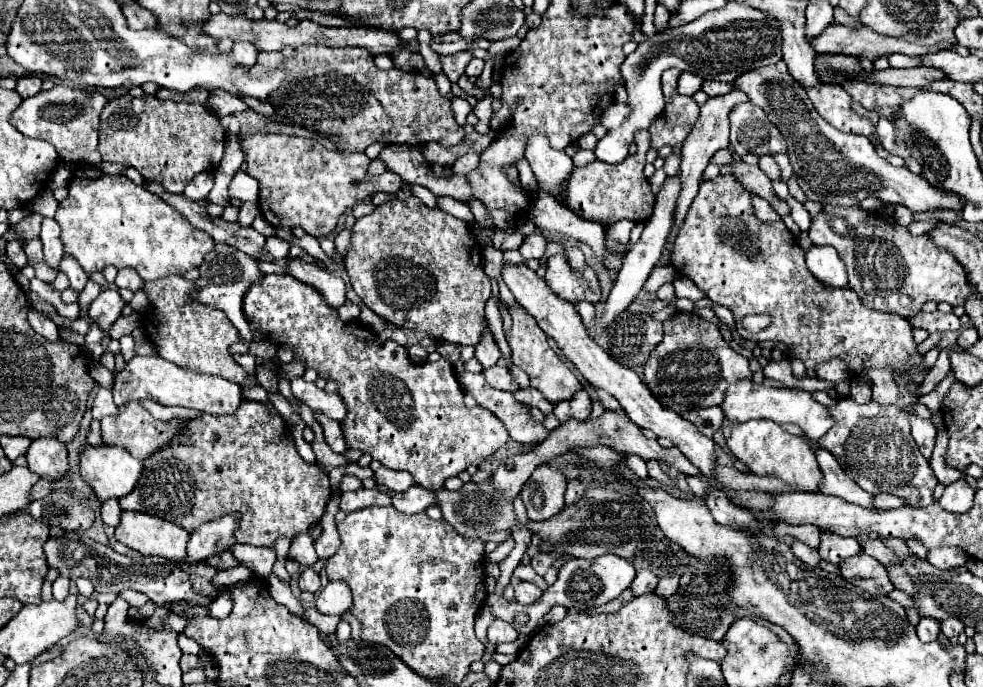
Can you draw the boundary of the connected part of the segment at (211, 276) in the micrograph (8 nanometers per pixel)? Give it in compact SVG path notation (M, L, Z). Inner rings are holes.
M217 243L213 247L213 251L209 251L205 255L205 261L199 267L199 271L201 271L201 277L197 279L195 299L199 299L205 305L211 305L211 307L217 307L217 309L225 311L229 321L235 327L239 327L241 337L249 343L251 341L249 339L251 337L251 329L249 329L249 321L243 315L243 295L247 293L247 287L251 287L253 283L259 283L263 279L263 273L259 269L259 261L249 257L249 255L245 255L243 251L227 245L227 243Z

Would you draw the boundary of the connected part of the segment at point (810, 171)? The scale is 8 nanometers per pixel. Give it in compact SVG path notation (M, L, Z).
M783 61L747 71L733 81L737 89L747 93L749 101L761 107L769 121L779 127L787 141L787 153L797 177L799 187L811 201L831 205L855 205L869 195L879 197L883 203L905 205L911 211L935 211L935 209L961 209L963 203L957 195L937 191L925 177L913 175L907 167L893 167L889 161L877 155L871 141L863 135L843 133L831 127L821 115L817 115L807 91L791 79Z

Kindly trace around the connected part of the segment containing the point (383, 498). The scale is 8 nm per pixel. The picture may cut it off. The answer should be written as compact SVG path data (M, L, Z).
M357 489L351 493L341 493L341 511L351 513L351 511L359 511L371 505L391 505L391 497L385 491L379 489Z

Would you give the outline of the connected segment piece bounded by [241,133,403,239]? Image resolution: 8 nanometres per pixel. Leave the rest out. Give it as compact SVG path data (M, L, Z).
M251 135L241 141L247 153L247 173L259 181L259 209L273 227L293 229L301 225L313 237L331 235L339 217L357 203L375 193L393 195L401 191L403 179L385 171L383 175L369 175L369 157L365 153L331 151L315 139L295 135Z

